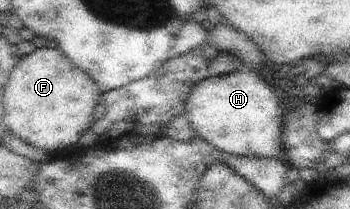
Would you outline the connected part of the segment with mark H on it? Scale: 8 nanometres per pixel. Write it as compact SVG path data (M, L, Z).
M241 67L225 75L209 76L189 93L185 114L197 136L222 153L245 157L283 158L285 108L275 91L258 74Z

